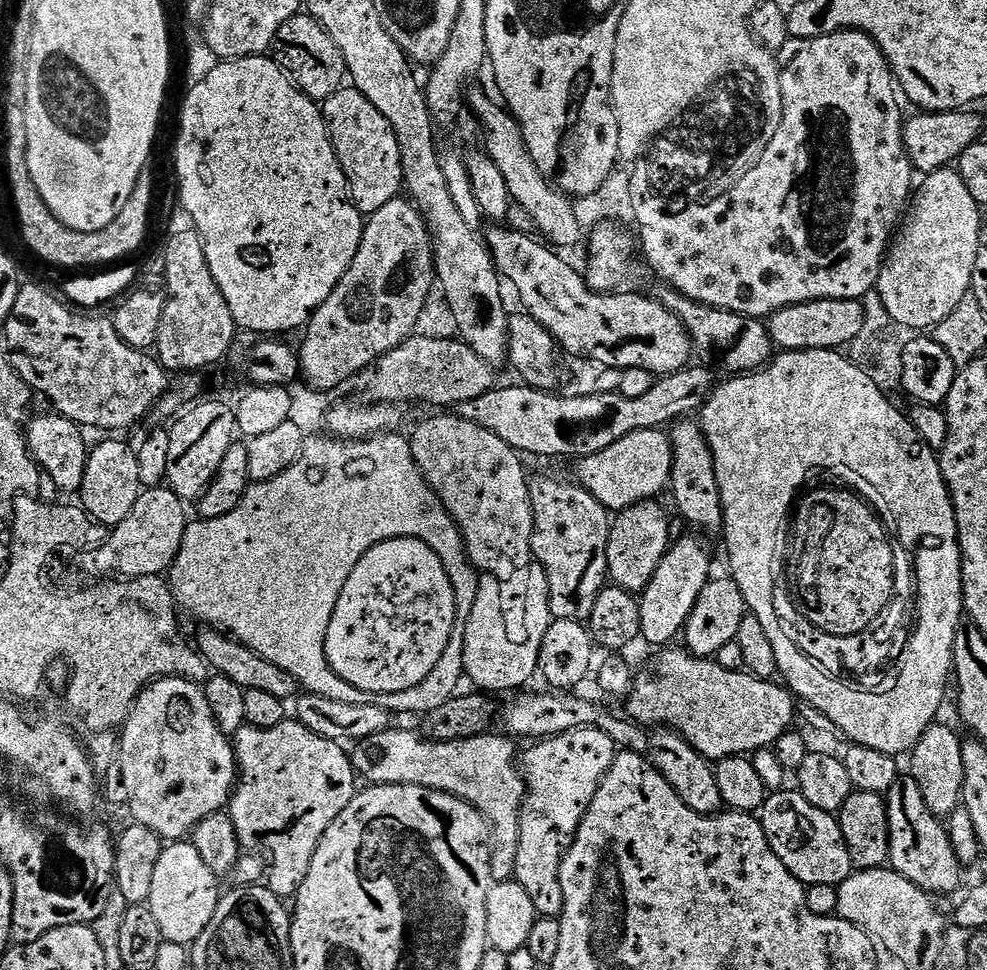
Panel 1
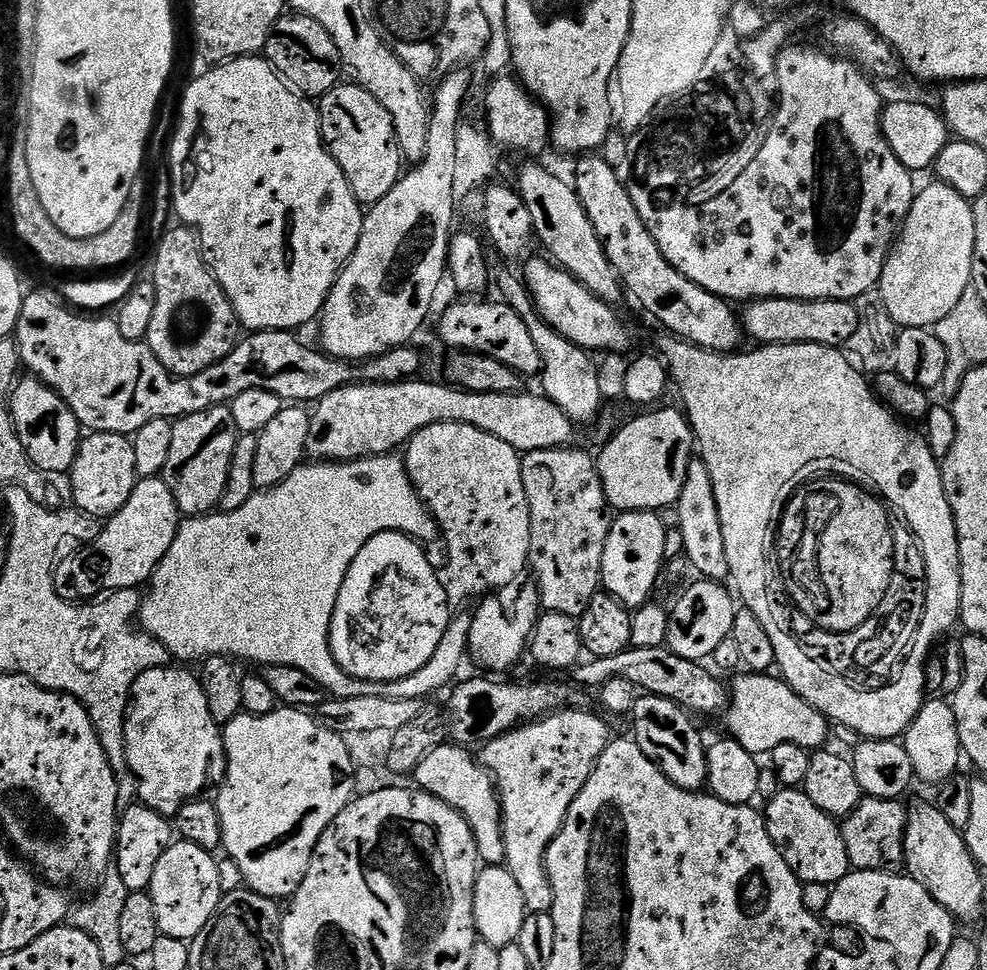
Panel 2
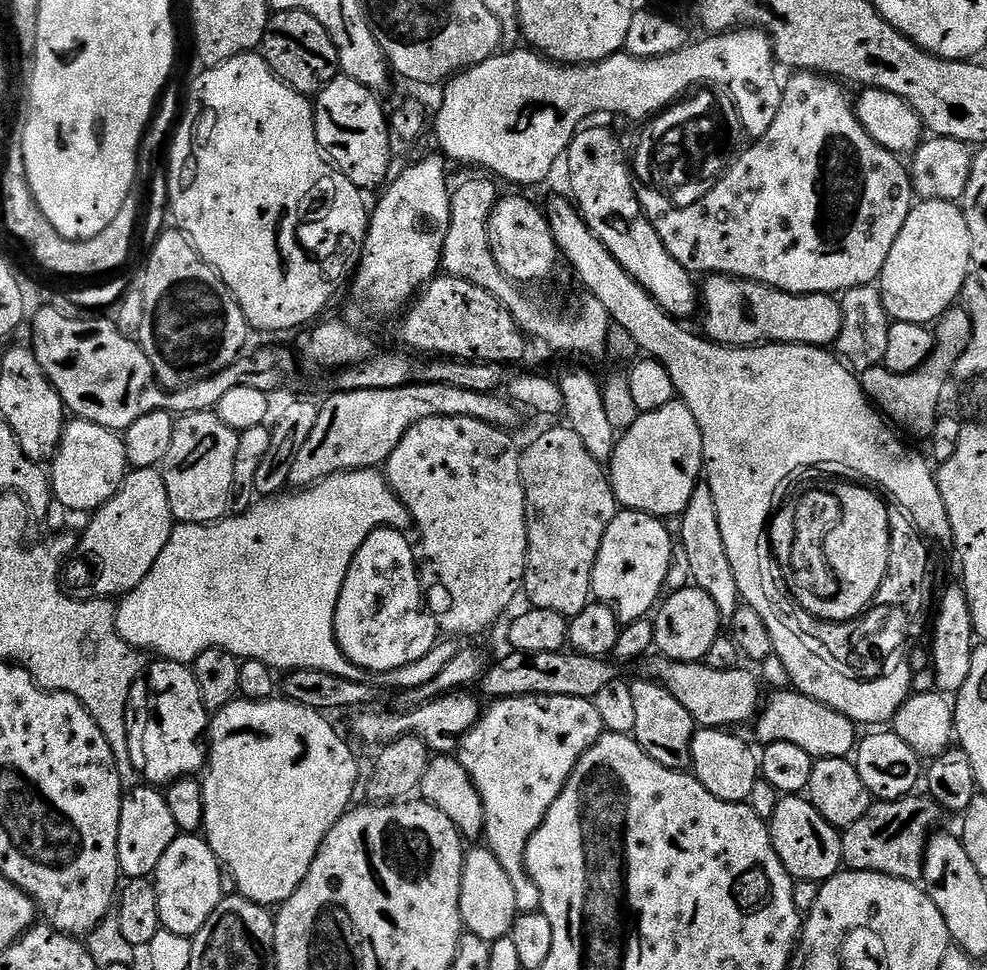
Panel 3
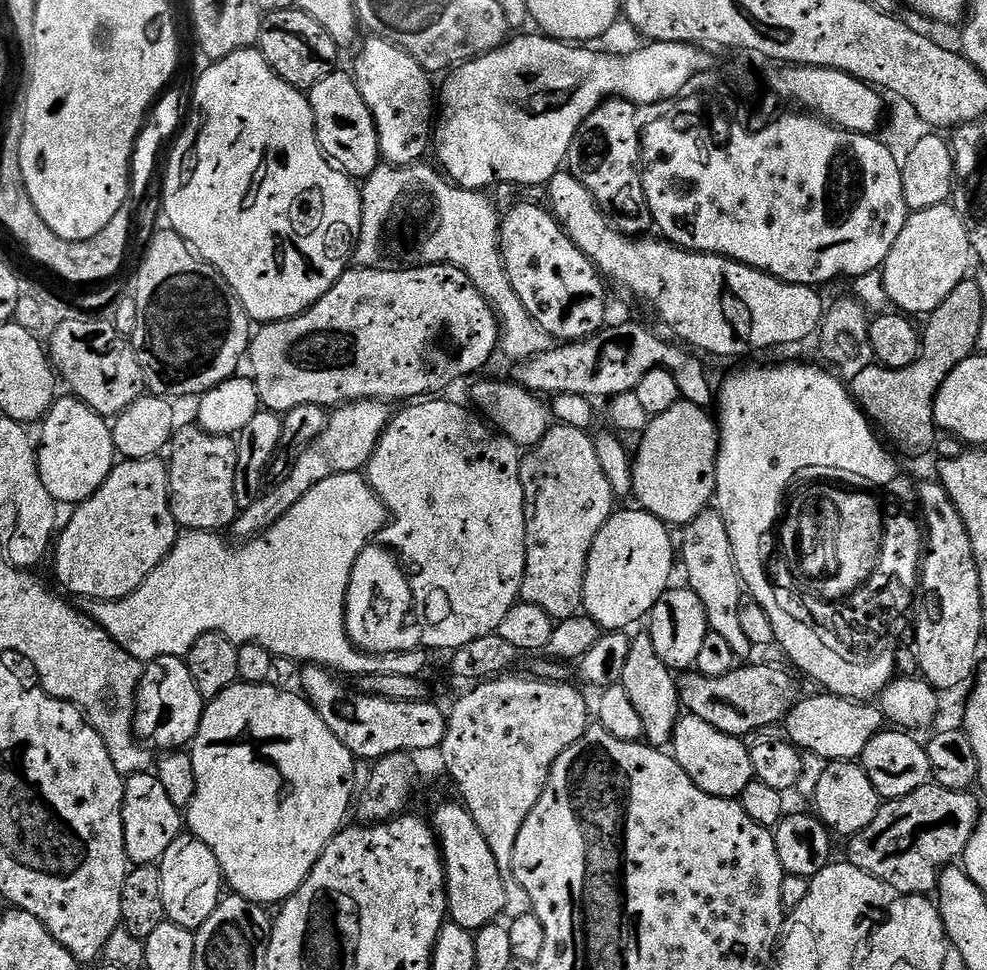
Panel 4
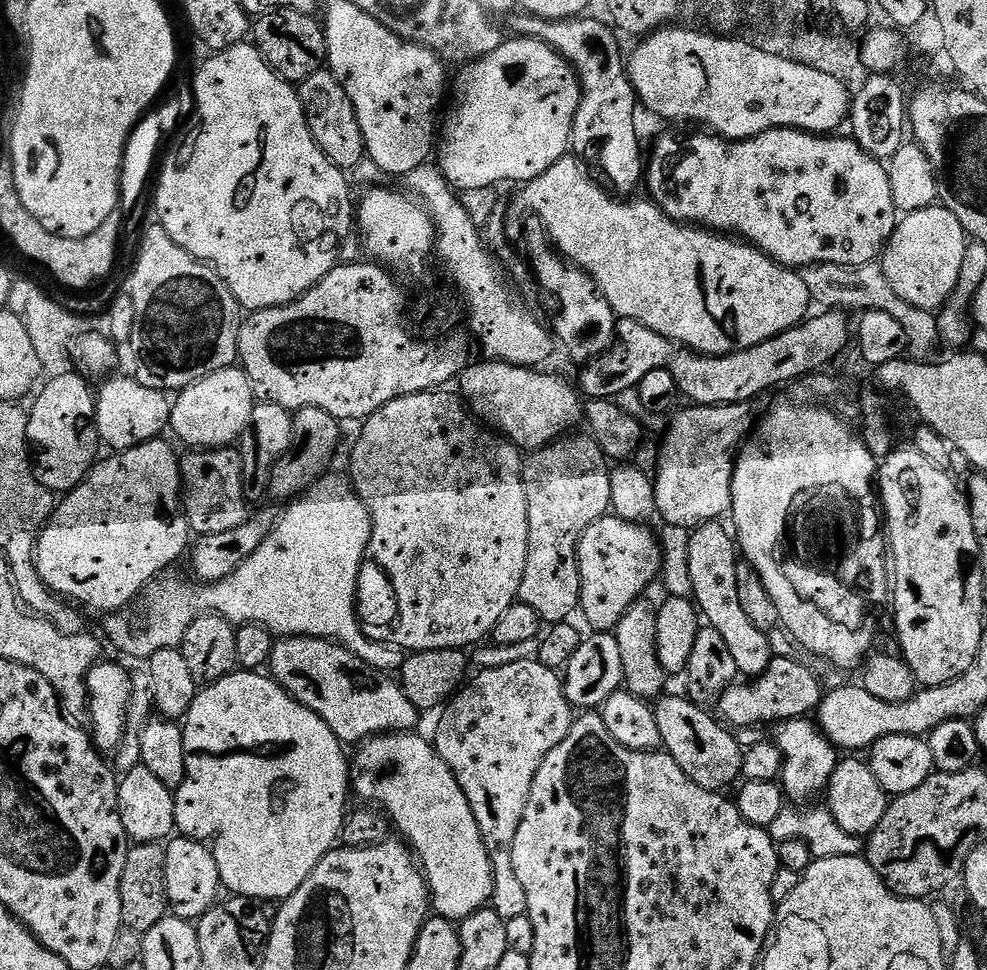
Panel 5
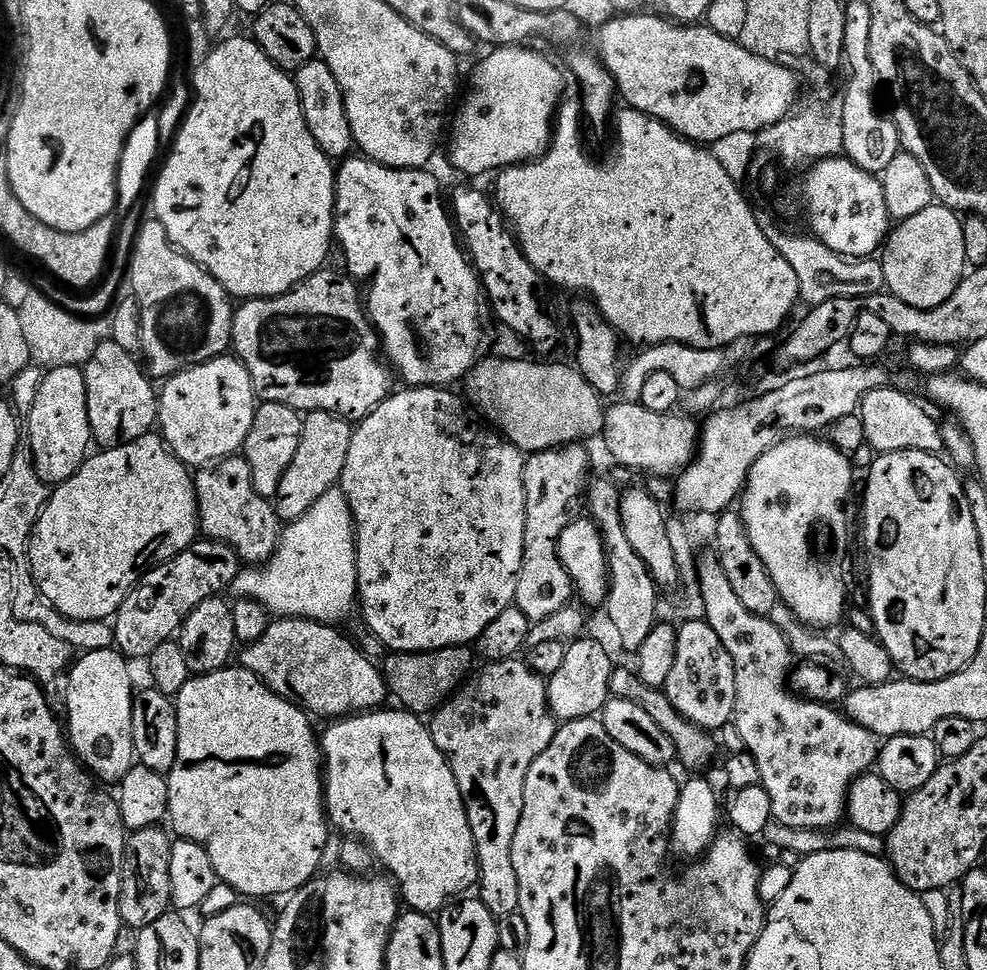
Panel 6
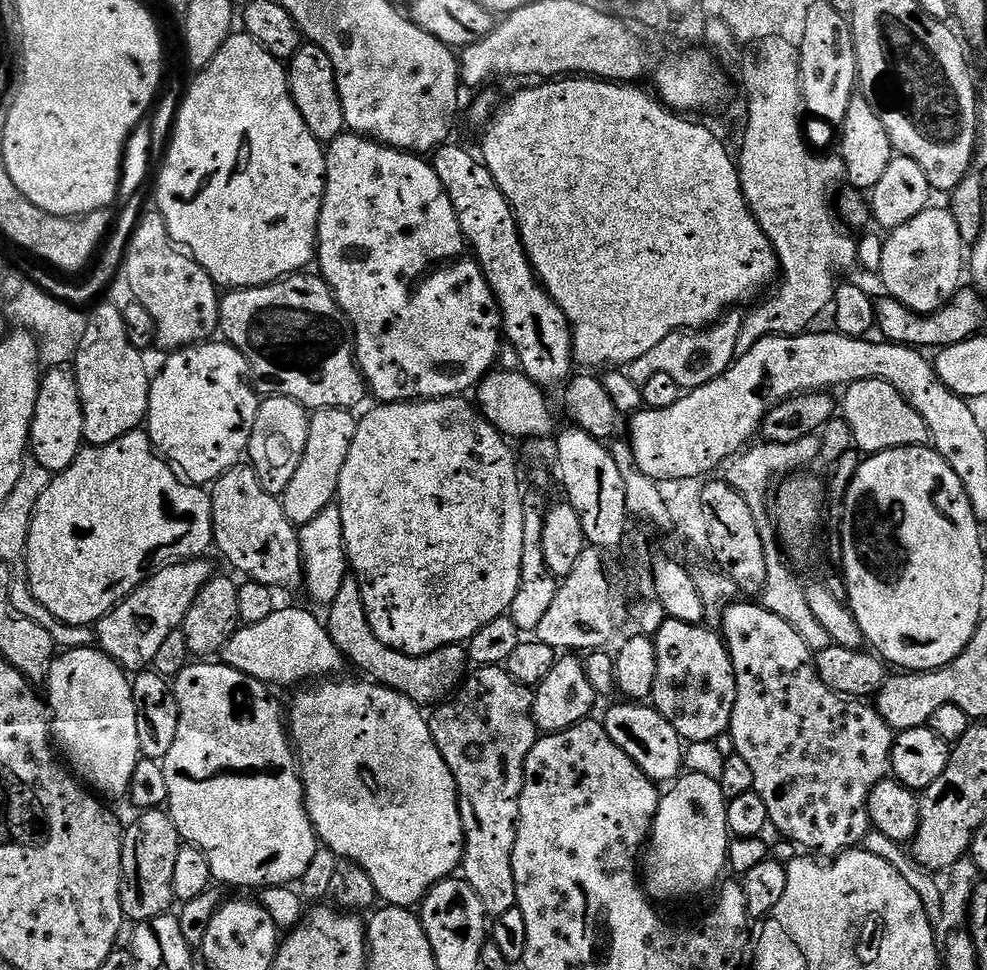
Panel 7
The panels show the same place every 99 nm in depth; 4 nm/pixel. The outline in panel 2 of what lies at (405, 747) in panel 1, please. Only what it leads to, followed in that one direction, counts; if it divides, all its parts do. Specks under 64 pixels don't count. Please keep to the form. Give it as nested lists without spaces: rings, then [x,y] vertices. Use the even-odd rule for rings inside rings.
[[[456,742],[440,744],[422,762],[414,773],[415,787],[422,792],[429,792],[434,798],[446,802],[466,818],[478,846],[481,865],[500,866],[506,858],[504,841],[504,815],[500,809],[500,794],[492,773],[480,763],[475,755],[467,752],[467,747]]]

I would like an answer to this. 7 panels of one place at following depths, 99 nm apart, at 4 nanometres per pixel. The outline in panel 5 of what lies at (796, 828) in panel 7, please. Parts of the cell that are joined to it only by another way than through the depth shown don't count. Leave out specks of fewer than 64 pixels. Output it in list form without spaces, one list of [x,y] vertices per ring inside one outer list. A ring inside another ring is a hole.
[[[720,522],[701,524],[699,528],[691,533],[689,538],[691,599],[694,601],[701,617],[706,621],[707,627],[718,630],[718,634],[722,634],[722,639],[726,642],[730,655],[734,657],[734,666],[737,673],[744,678],[759,678],[768,669],[768,663],[773,658],[768,645],[769,633],[758,630],[754,626],[754,622],[750,622],[750,618],[746,618],[745,612],[742,611],[742,605],[738,603],[738,574],[736,571],[742,562],[742,557],[738,551],[738,545],[733,533],[727,527],[724,529],[722,525],[723,523]],[[808,718],[783,721],[775,725],[774,732],[776,732],[776,737],[774,737],[776,749],[780,751],[784,759],[779,783],[784,789],[785,797],[796,806],[811,805],[815,801],[812,800],[815,796],[825,795],[838,763],[838,749]]]

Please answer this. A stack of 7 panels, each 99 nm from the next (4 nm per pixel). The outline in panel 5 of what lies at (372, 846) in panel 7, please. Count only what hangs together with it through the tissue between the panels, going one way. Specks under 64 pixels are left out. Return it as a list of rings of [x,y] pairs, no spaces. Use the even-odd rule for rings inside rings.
[[[398,732],[386,736],[373,736],[359,749],[360,752],[354,756],[354,768],[360,773],[354,776],[354,792],[361,796],[361,801],[372,802],[379,805],[385,816],[388,817],[391,827],[401,832],[399,835],[410,845],[422,871],[424,879],[428,881],[428,895],[430,897],[431,907],[434,909],[435,915],[444,916],[447,920],[459,922],[464,920],[470,914],[474,914],[479,908],[485,907],[492,899],[492,891],[494,890],[494,874],[492,873],[492,863],[490,862],[490,854],[486,854],[486,842],[482,842],[482,830],[478,830],[478,822],[474,818],[474,810],[470,810],[470,802],[466,802],[466,794],[462,794],[462,786],[458,786],[458,782],[454,778],[454,774],[450,770],[450,766],[446,766],[446,762],[437,754],[435,747],[431,743],[428,744],[422,737],[417,734],[409,734],[406,732]]]

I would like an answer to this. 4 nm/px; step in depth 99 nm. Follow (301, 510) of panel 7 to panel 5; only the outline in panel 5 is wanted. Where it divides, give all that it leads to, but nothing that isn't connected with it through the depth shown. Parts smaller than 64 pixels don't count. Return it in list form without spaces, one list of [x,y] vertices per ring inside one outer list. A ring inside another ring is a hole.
[[[301,408],[292,417],[292,445],[286,455],[274,466],[268,496],[271,499],[292,502],[304,495],[312,485],[324,479],[336,451],[340,448],[341,421],[336,420],[326,410]]]

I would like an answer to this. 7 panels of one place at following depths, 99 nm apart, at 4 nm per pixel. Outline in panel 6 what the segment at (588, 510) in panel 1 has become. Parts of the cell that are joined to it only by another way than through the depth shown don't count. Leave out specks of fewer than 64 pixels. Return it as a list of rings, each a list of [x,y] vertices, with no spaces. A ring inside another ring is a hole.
[[[573,443],[552,450],[536,452],[525,459],[523,478],[526,490],[526,534],[522,550],[522,570],[518,574],[518,590],[514,607],[533,622],[550,618],[574,600],[572,579],[562,566],[558,542],[562,530],[581,515],[590,483],[590,460],[586,446]]]

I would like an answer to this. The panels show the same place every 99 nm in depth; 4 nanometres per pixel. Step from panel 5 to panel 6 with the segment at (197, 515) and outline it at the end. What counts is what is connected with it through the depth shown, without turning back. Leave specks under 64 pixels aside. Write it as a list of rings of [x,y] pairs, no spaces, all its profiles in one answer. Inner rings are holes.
[[[243,455],[229,456],[211,466],[201,467],[194,479],[200,532],[207,539],[230,545],[245,565],[267,564],[280,544],[282,521],[278,518],[273,501],[262,498],[262,494],[254,490],[254,478],[250,478],[250,466]]]

